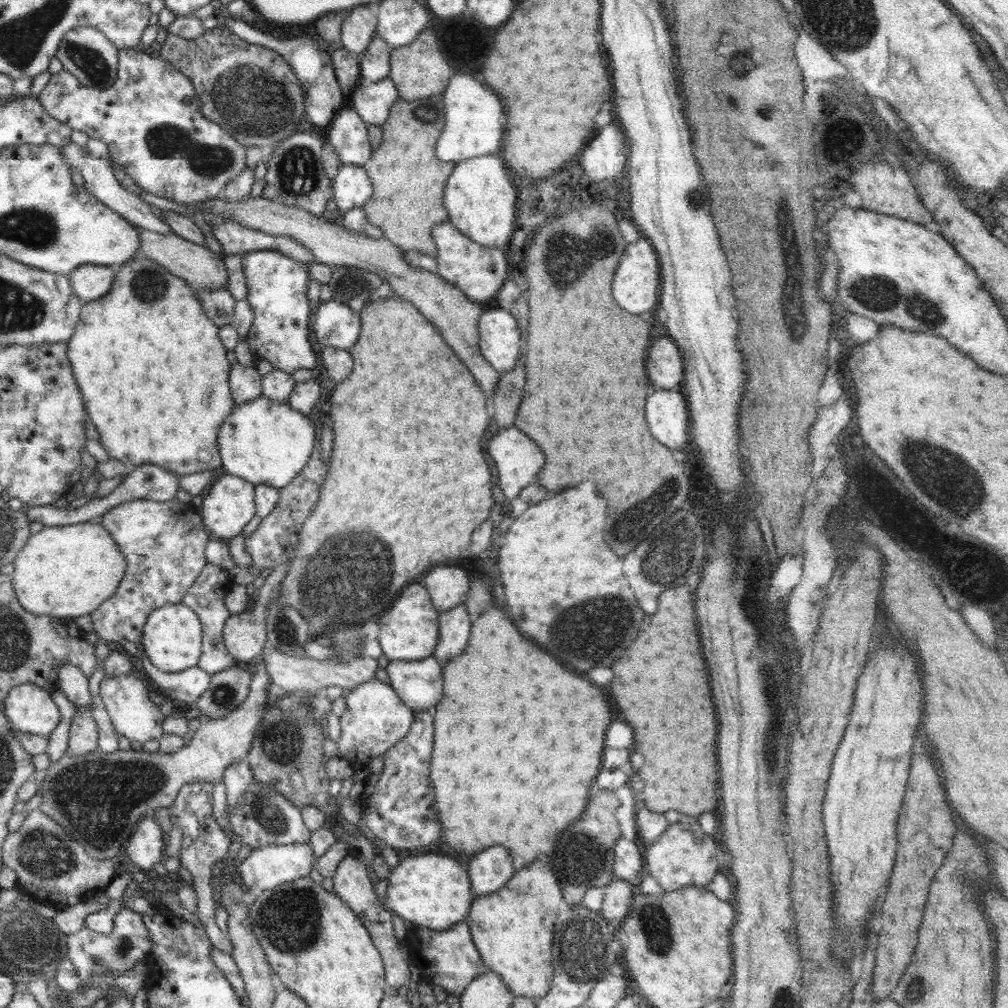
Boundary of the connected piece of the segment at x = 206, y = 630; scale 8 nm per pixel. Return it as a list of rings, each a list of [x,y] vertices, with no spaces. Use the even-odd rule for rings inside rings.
[[[207,562],[200,576],[196,579],[194,585],[188,589],[184,599],[181,601],[182,604],[186,604],[188,608],[191,608],[199,616],[202,623],[202,654],[197,667],[210,675],[222,672],[228,667],[239,665],[227,651],[223,641],[223,628],[226,619],[231,615],[231,612],[225,605],[225,599],[232,588],[233,584],[229,582],[227,569],[214,566],[211,562]]]

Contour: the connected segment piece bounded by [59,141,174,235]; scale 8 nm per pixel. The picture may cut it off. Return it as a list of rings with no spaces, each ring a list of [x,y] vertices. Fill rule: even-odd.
[[[73,141],[62,145],[59,151],[71,168],[72,174],[82,175],[84,189],[91,192],[102,204],[111,208],[116,214],[124,217],[128,222],[135,224],[136,227],[140,227],[141,229],[157,232],[158,234],[171,235],[174,233],[151,205],[142,201],[138,195],[126,190],[118,182],[113,171],[113,163],[110,160],[94,158],[88,150],[80,147],[80,145],[77,145]]]

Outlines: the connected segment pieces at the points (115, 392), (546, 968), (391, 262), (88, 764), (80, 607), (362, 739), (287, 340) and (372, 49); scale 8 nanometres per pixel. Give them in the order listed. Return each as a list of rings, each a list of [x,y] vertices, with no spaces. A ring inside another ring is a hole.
[[[137,256],[123,262],[115,270],[111,289],[101,299],[88,301],[80,311],[80,320],[76,324],[74,334],[67,342],[67,357],[70,361],[73,375],[83,394],[84,408],[92,424],[100,435],[100,445],[112,459],[124,464],[132,464],[135,467],[144,464],[160,466],[176,475],[188,475],[206,470],[214,470],[222,467],[217,436],[220,425],[231,414],[235,402],[233,401],[229,387],[230,361],[218,334],[219,326],[216,326],[205,314],[201,302],[195,297],[194,289],[179,276],[174,276],[167,268],[148,258]],[[210,452],[212,457],[208,462],[200,462],[198,453]]]
[[[536,860],[516,870],[502,889],[486,896],[476,896],[472,901],[466,918],[472,923],[467,924],[472,941],[478,948],[482,963],[506,983],[506,987],[512,991],[515,998],[526,997],[537,1004],[548,993],[553,979],[552,941],[554,941],[559,911],[563,907],[566,907],[566,903],[556,876],[546,864],[536,862]]]
[[[249,195],[240,200],[228,198],[209,198],[205,207],[213,206],[214,216],[224,214],[226,220],[239,222],[241,225],[254,230],[271,234],[272,236],[292,237],[308,248],[308,252],[315,256],[316,262],[336,265],[350,265],[365,268],[381,276],[392,287],[398,298],[411,302],[431,323],[438,329],[444,342],[456,350],[456,356],[468,366],[472,376],[480,382],[480,388],[492,392],[497,386],[500,373],[481,355],[479,349],[478,321],[480,306],[472,302],[465,294],[453,284],[449,284],[437,272],[426,272],[414,268],[407,263],[402,251],[395,244],[385,238],[372,238],[361,232],[348,230],[342,225],[333,223],[329,215],[312,216],[307,210],[297,206],[288,206],[281,202],[255,197],[250,200]]]
[[[263,662],[251,664],[249,667],[252,672],[252,680],[244,702],[224,718],[204,718],[200,728],[196,732],[192,732],[191,741],[176,752],[151,753],[143,751],[138,746],[133,746],[128,750],[118,749],[113,753],[105,753],[98,748],[86,754],[70,754],[66,751],[58,761],[51,762],[47,770],[42,772],[46,777],[40,789],[42,805],[39,809],[64,828],[72,840],[82,844],[92,858],[104,860],[107,857],[116,856],[120,846],[126,840],[130,840],[130,834],[135,832],[135,821],[141,820],[156,808],[170,808],[176,800],[177,792],[185,784],[203,781],[211,782],[215,786],[223,778],[224,771],[228,766],[246,760],[258,725],[265,721],[268,709],[266,700],[270,694],[268,688],[272,684]]]
[[[95,520],[44,527],[28,537],[13,564],[12,585],[20,606],[32,614],[49,614],[59,620],[91,614],[116,594],[126,572],[126,559],[116,541]]]
[[[374,678],[359,684],[352,690],[348,690],[344,695],[344,700],[346,701],[346,709],[339,716],[342,734],[340,734],[337,742],[337,756],[347,760],[355,771],[367,768],[367,765],[370,765],[373,758],[383,756],[391,746],[394,746],[394,744],[400,742],[400,740],[408,735],[408,731],[412,727],[415,711],[401,701],[401,698],[390,685],[379,679]]]
[[[255,251],[242,256],[243,271],[248,287],[246,300],[254,311],[254,321],[247,333],[248,346],[256,361],[268,360],[278,370],[293,374],[300,368],[313,370],[320,362],[318,352],[308,341],[308,322],[310,322],[310,306],[307,285],[311,282],[307,266],[297,260],[275,251]]]
[[[379,37],[372,39],[368,48],[359,55],[359,67],[364,82],[372,83],[389,76],[392,49],[392,46]]]

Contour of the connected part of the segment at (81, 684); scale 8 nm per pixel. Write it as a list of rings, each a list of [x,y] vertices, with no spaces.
[[[62,664],[58,670],[56,687],[74,704],[76,711],[81,708],[91,709],[92,693],[87,676],[73,664]]]

